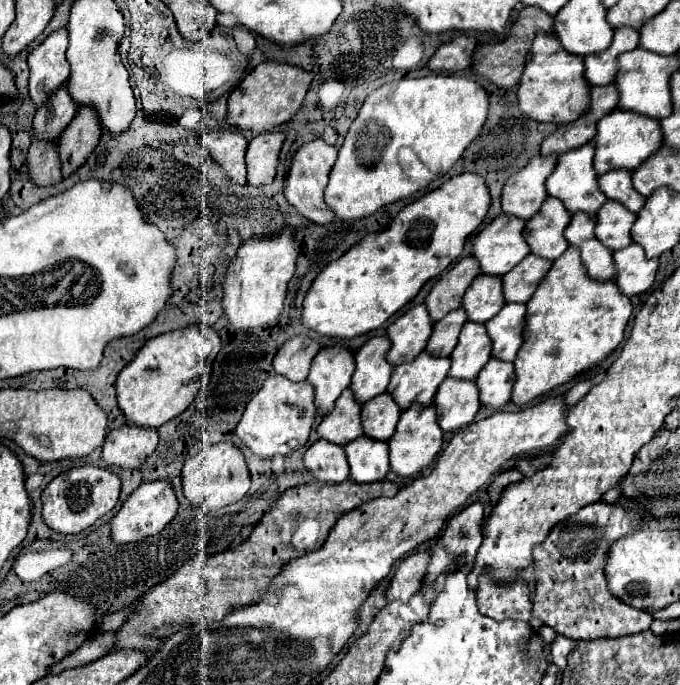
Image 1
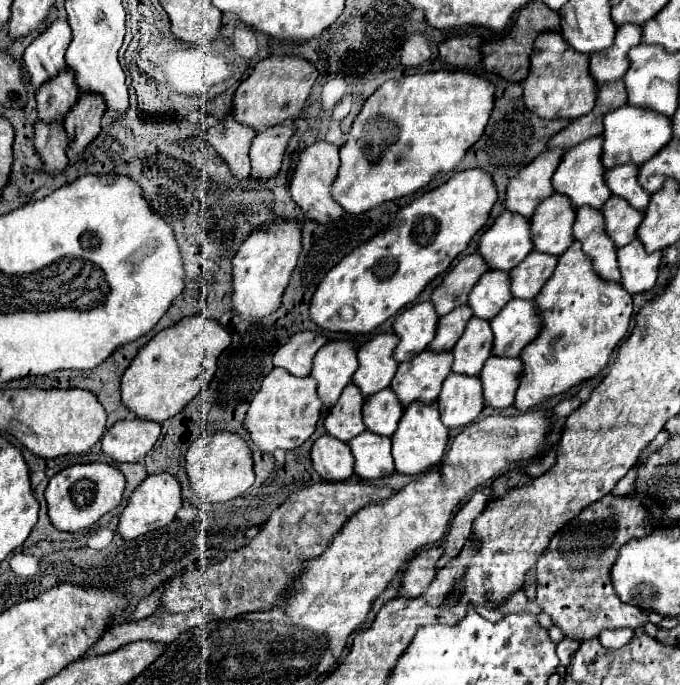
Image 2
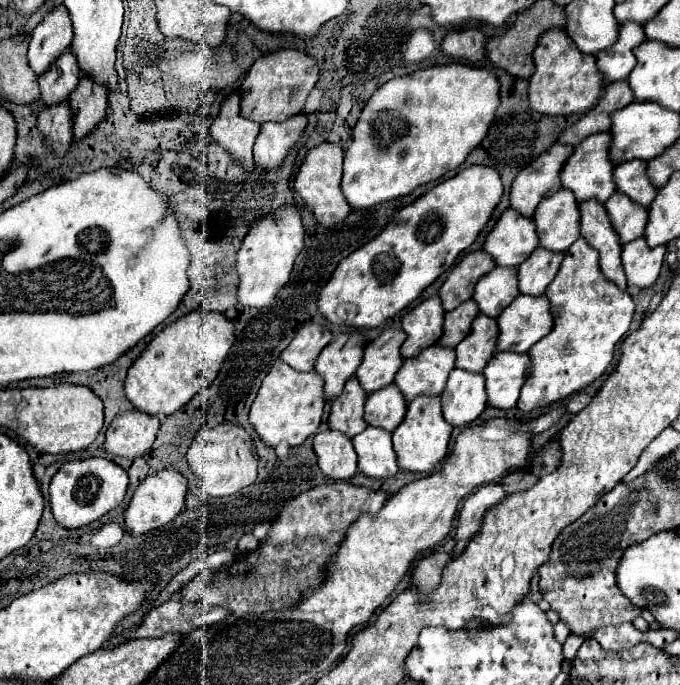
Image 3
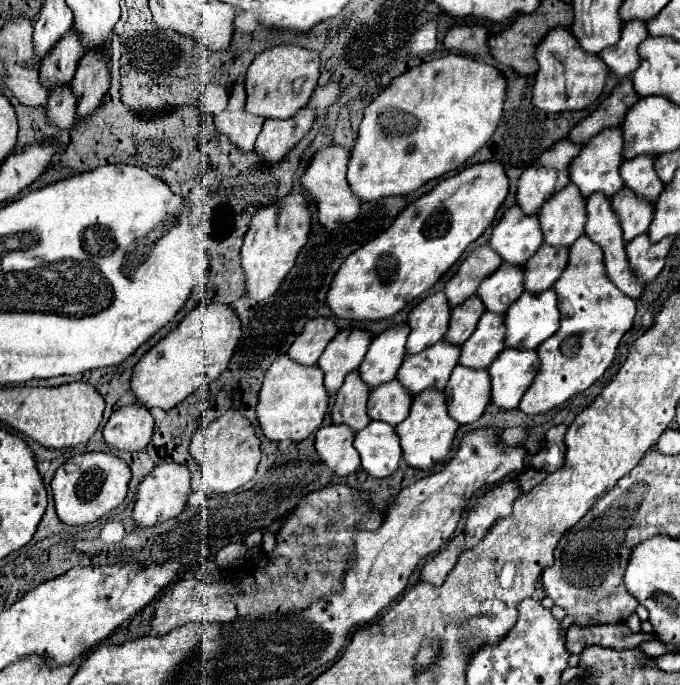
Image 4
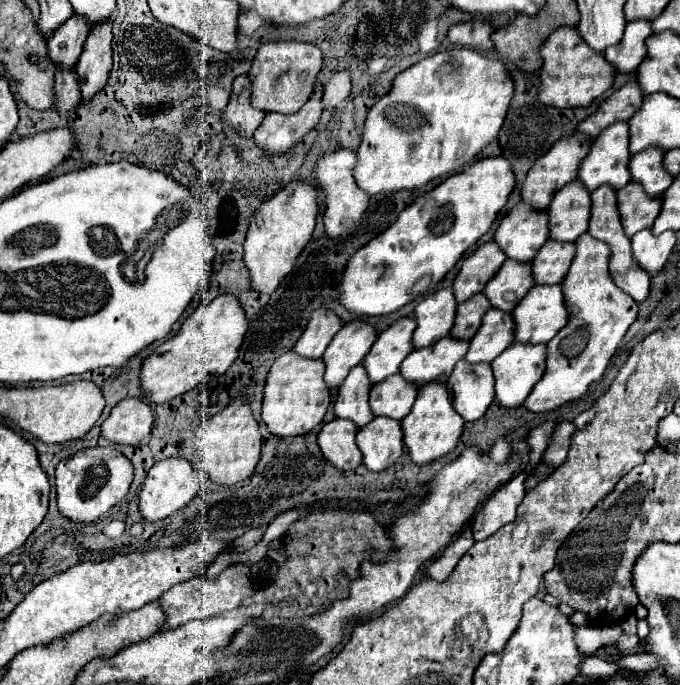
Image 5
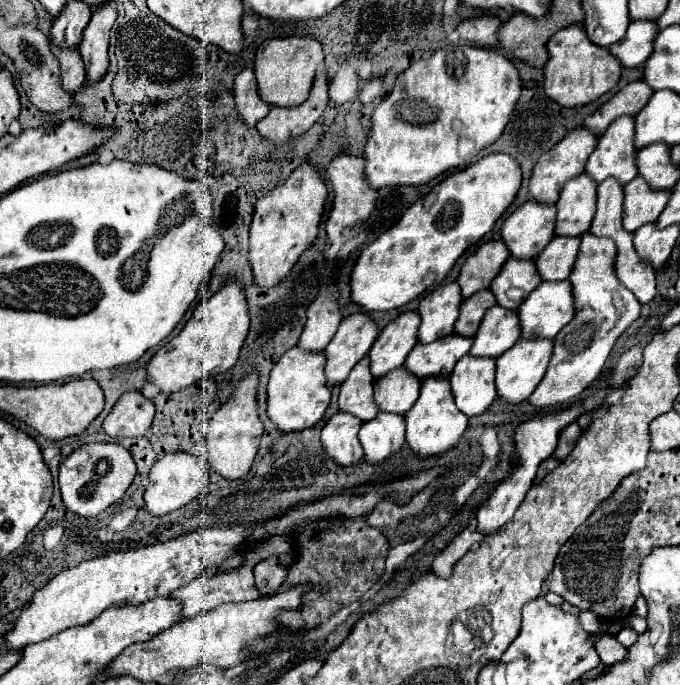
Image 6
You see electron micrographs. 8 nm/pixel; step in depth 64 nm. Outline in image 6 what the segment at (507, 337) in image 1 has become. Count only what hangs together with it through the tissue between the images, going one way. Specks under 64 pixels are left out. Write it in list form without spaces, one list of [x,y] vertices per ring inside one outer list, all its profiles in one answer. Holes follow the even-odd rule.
[[[568,280],[542,282],[518,308],[522,338],[554,338],[572,318],[572,290]]]

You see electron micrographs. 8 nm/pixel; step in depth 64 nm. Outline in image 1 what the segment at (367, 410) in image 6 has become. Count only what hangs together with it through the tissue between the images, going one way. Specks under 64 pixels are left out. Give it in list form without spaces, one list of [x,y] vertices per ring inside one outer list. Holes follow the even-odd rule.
[[[350,388],[340,394],[334,410],[318,424],[316,432],[322,440],[328,440],[328,442],[340,444],[340,446],[362,436],[360,404],[356,404]]]

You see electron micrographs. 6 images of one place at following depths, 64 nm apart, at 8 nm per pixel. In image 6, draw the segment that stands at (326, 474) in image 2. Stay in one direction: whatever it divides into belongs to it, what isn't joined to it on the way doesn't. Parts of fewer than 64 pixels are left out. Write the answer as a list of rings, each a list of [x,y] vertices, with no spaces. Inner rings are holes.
[[[338,412],[334,414],[322,428],[322,446],[324,452],[334,458],[340,466],[352,466],[360,462],[362,446],[358,442],[358,430],[362,426],[362,420],[358,420],[352,414]]]

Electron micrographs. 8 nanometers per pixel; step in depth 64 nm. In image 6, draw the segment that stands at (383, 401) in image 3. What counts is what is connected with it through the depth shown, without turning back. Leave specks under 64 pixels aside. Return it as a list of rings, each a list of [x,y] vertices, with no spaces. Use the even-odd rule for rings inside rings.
[[[396,368],[374,382],[374,402],[380,412],[404,416],[418,400],[420,380],[408,374],[406,368]]]

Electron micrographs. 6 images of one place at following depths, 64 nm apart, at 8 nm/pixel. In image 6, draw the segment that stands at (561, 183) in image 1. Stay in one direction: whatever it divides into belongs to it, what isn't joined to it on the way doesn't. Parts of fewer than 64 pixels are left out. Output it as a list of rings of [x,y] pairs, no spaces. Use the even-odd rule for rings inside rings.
[[[620,116],[598,138],[596,150],[590,154],[584,174],[596,184],[604,182],[608,176],[616,178],[620,184],[628,184],[638,174],[634,156],[634,118]]]

